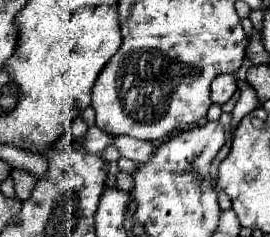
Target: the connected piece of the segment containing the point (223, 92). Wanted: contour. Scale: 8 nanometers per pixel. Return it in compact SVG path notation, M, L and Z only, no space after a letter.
M220 74L214 82L212 82L212 102L214 104L226 104L232 94L238 90L236 86L236 78L232 74Z

